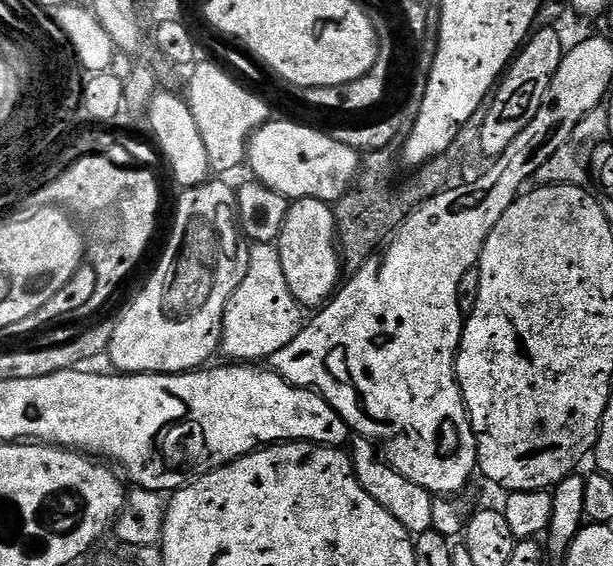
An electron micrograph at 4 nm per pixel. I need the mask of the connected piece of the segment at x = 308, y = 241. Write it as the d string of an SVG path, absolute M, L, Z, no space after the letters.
M298 199L288 204L286 221L282 225L282 233L278 240L280 256L282 257L282 271L286 273L286 283L290 285L290 293L296 298L301 308L319 309L331 300L341 286L342 262L341 252L338 250L336 219L333 208L329 204L317 199Z

